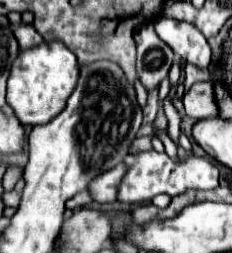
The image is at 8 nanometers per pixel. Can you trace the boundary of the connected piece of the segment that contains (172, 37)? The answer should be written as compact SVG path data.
M161 17L157 19L157 35L185 61L203 69L209 65L211 61L209 43L193 23Z

